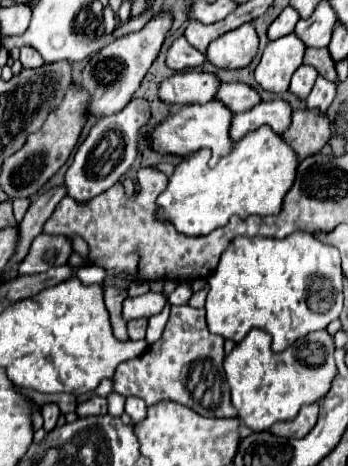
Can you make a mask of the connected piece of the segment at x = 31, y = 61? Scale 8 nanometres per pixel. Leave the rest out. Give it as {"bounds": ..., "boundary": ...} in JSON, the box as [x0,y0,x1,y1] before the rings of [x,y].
{"bounds":[21,46,45,68],"boundary":[[[23,46],[21,48],[21,64],[27,66],[27,68],[37,68],[39,64],[43,64],[45,60],[39,56],[39,52],[35,48],[29,48],[29,46]]]}

